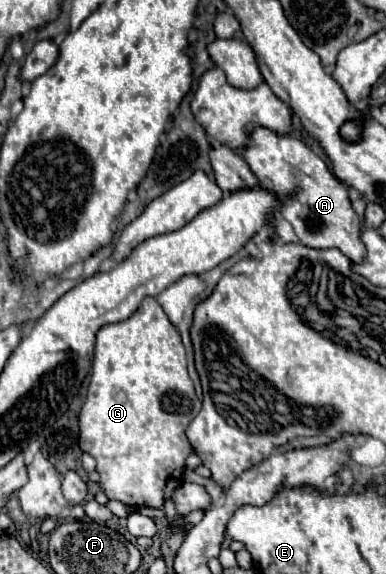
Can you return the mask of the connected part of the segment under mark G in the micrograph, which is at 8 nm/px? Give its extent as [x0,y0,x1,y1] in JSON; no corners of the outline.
[80,297,202,509]

